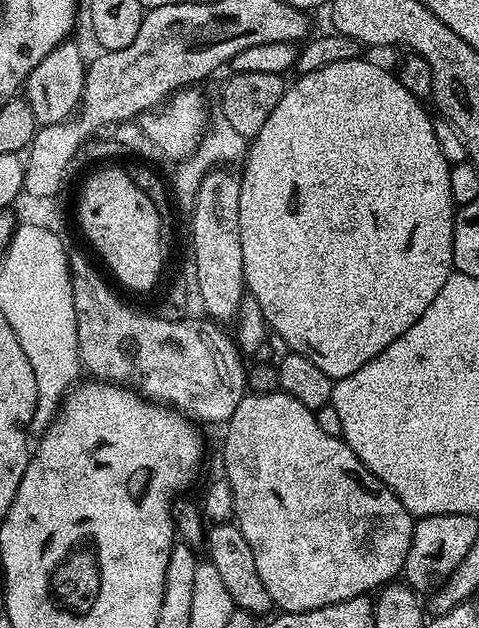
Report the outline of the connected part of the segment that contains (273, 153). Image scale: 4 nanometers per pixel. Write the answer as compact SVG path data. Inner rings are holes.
M359 57L348 61L336 61L332 65L324 65L324 69L316 69L307 75L298 75L295 80L295 83L291 82L287 86L284 97L280 97L280 105L276 105L276 109L272 109L268 121L264 121L264 126L260 128L260 133L256 133L254 138L249 140L248 150L244 156L244 162L241 164L243 167L242 171L240 170L242 181L240 185L240 245L244 253L244 277L246 278L246 290L249 298L255 299L260 305L266 318L267 328L273 334L275 331L290 346L287 348L293 354L308 357L308 361L312 361L312 365L320 365L320 369L324 369L324 373L328 373L331 379L337 381L356 373L356 369L368 365L368 361L372 361L372 357L376 357L385 347L392 345L392 341L396 341L396 337L408 333L408 329L412 329L412 325L416 325L416 321L422 316L424 309L428 309L428 305L432 305L432 301L436 301L436 293L440 293L440 289L444 289L444 281L448 281L448 277L454 271L454 213L456 204L452 197L452 185L450 184L452 165L444 157L444 153L440 153L440 141L436 141L436 133L434 132L434 119L422 108L425 107L423 100L408 93L408 89L404 89L404 85L400 85L397 74L390 72L389 75L384 68L369 63L365 57Z

